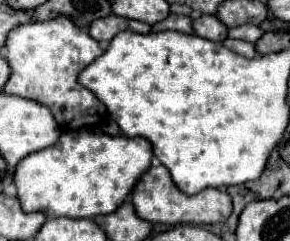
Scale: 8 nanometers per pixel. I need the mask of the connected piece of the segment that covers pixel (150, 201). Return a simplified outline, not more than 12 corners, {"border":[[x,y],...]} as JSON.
{"border":[[165,165],[133,189],[133,205],[151,223],[223,223],[231,195],[185,195]]}

